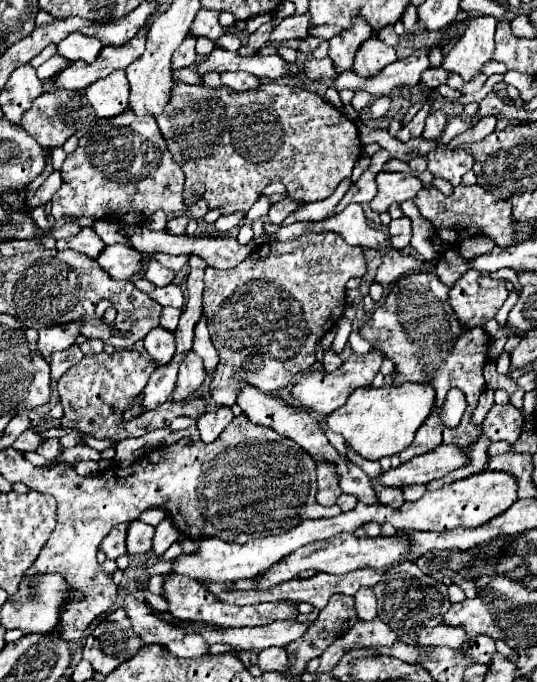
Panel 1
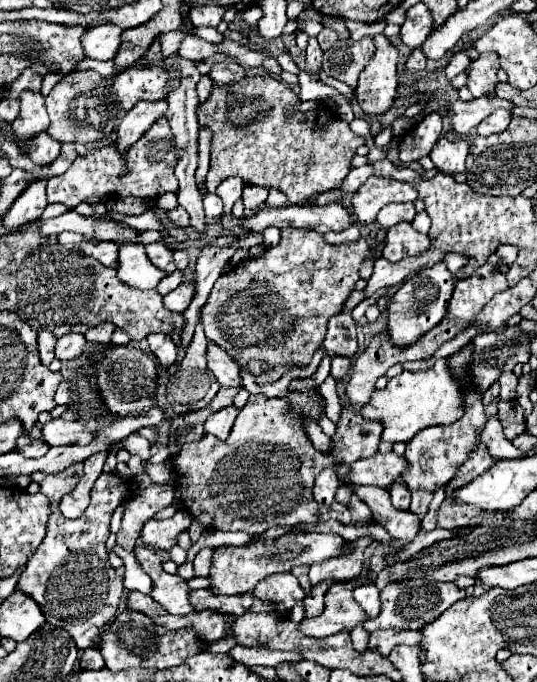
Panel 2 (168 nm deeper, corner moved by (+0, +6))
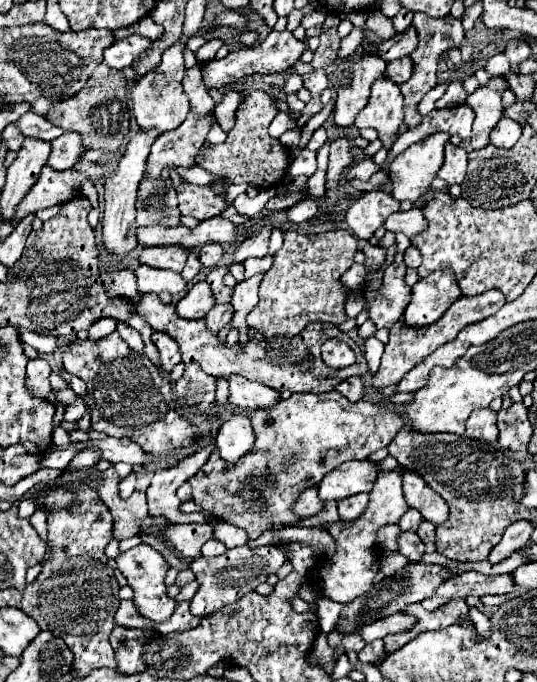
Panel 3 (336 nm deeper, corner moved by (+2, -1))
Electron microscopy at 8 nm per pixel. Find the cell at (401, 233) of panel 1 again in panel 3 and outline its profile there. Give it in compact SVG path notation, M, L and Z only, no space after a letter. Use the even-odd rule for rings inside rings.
M408 246L404 252L404 262L408 268L418 268L422 264L422 256L414 246Z

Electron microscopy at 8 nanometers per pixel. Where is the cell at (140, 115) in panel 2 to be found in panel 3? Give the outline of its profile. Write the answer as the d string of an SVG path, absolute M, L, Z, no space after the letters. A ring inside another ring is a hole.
M138 130L134 136L130 136L128 148L124 158L118 162L116 170L110 174L110 178L104 184L104 214L102 214L102 244L110 254L116 254L120 260L130 254L138 242L136 242L136 190L144 176L144 164L150 152L152 142L156 140L156 132L144 132Z

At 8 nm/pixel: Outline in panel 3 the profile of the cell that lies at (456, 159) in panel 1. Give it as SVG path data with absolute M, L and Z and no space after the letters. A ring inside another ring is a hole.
M450 142L446 144L446 158L444 166L438 172L438 178L446 180L450 186L452 184L462 184L466 176L466 150L460 146L452 146Z

